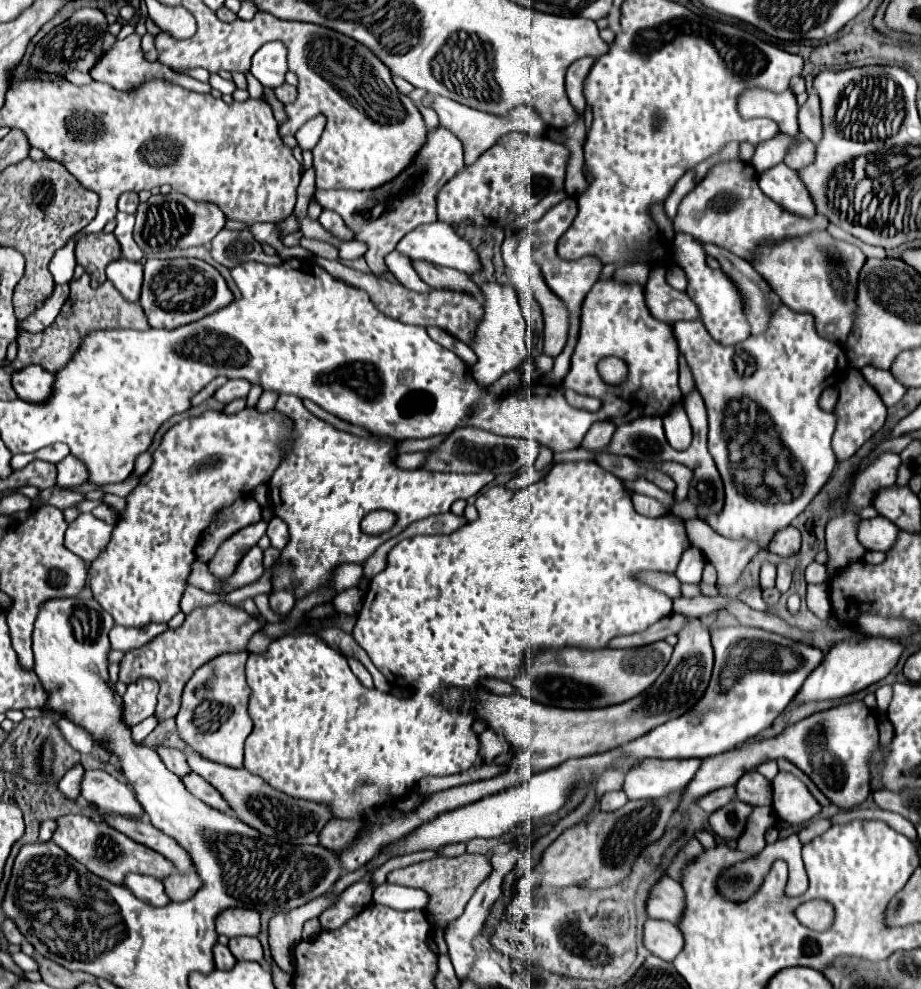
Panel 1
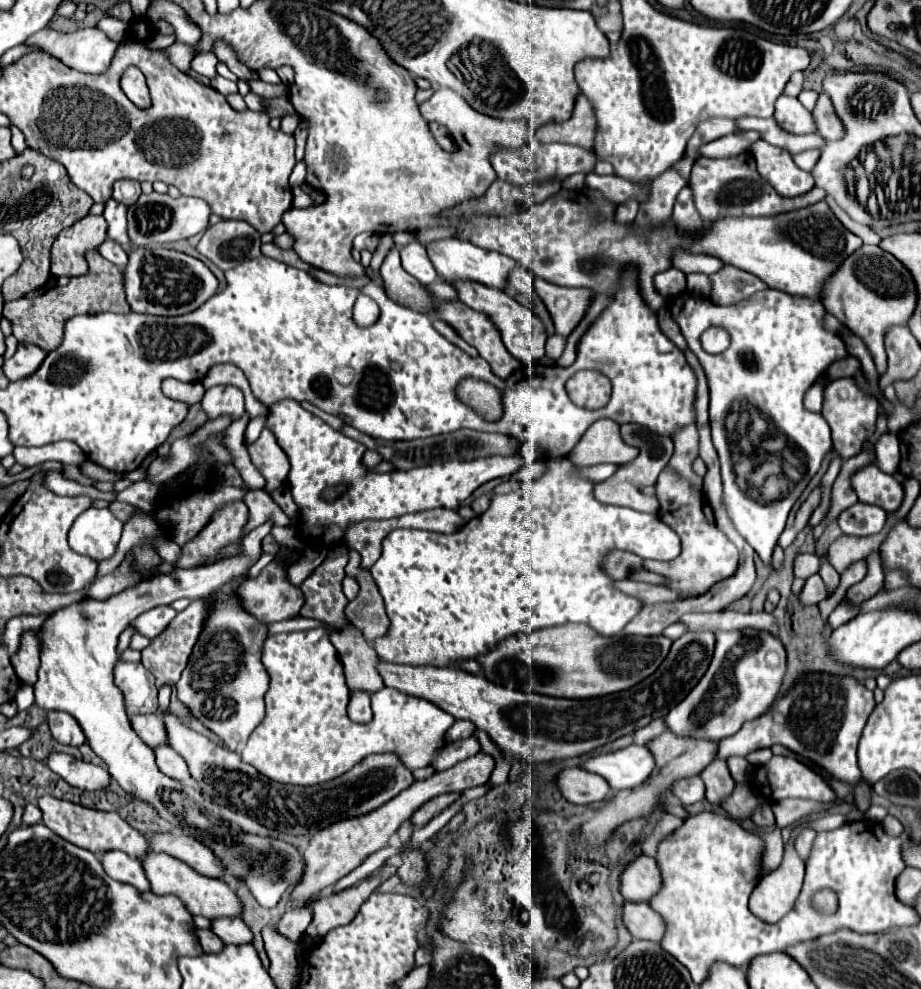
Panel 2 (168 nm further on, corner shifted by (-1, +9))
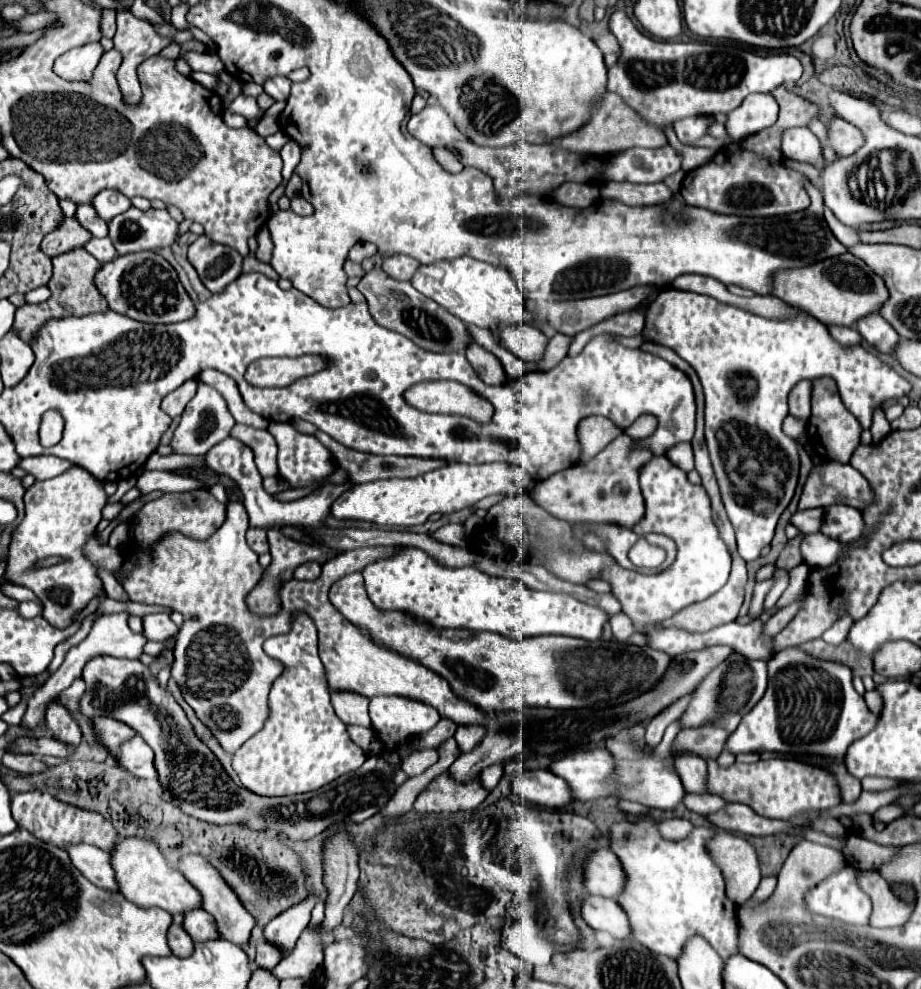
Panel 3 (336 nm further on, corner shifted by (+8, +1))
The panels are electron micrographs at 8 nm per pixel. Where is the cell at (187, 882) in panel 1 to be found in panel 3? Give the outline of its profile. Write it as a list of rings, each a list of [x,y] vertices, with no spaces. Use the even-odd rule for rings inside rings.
[[[125,837],[117,841],[111,853],[113,869],[117,871],[117,881],[121,883],[121,893],[139,907],[161,907],[171,915],[185,915],[193,909],[201,909],[201,893],[173,867],[167,865],[161,851],[147,839]]]

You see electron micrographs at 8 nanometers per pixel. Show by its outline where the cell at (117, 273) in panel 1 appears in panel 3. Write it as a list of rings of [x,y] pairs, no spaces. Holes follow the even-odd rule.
[[[105,237],[105,239],[91,239],[91,241],[85,245],[85,249],[87,249],[99,263],[111,263],[111,261],[117,257],[117,251],[115,251],[115,247],[113,247],[113,243],[111,243],[109,237]]]

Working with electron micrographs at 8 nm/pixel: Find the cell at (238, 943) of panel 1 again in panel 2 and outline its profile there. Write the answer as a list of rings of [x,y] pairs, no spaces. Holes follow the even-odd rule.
[[[214,919],[210,929],[214,929],[214,935],[218,935],[224,943],[250,943],[252,941],[252,931],[244,925],[244,921],[238,919]]]

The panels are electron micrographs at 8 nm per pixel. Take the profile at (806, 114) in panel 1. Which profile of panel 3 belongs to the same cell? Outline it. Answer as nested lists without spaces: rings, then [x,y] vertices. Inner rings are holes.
[[[831,117],[827,125],[827,143],[835,149],[837,155],[851,155],[861,147],[863,139],[857,127],[853,127],[851,123],[845,123],[839,117]]]

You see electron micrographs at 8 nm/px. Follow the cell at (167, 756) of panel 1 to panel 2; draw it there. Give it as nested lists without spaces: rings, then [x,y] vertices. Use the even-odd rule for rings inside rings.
[[[132,715],[130,725],[134,727],[136,735],[150,747],[158,747],[166,743],[164,723],[156,715]]]

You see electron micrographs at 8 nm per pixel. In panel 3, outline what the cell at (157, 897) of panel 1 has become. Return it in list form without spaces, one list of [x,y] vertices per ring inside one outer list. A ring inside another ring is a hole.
[[[69,845],[67,853],[73,865],[97,887],[107,891],[117,891],[117,879],[107,851],[101,851],[93,845]]]

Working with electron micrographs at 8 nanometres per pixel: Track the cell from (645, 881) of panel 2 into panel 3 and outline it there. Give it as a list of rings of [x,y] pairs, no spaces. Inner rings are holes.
[[[599,849],[589,855],[585,865],[585,887],[591,895],[617,899],[625,887],[627,875],[613,851]]]

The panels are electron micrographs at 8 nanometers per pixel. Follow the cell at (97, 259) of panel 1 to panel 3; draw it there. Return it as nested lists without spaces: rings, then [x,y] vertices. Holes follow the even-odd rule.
[[[65,219],[61,223],[61,227],[57,227],[57,231],[49,233],[43,239],[41,251],[47,257],[57,257],[57,255],[69,253],[77,247],[83,247],[91,239],[93,239],[93,235],[89,231],[85,231],[85,227],[81,227],[81,223],[77,223],[77,219]]]

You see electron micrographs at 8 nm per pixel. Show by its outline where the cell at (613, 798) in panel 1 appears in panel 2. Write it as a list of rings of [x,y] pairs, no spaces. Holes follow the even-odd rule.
[[[580,767],[560,771],[556,779],[556,787],[566,801],[576,805],[598,803],[610,793],[608,783],[600,775],[584,771]]]

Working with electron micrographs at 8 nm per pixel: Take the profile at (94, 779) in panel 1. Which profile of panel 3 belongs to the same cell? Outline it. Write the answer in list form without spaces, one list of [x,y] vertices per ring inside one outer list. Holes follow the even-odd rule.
[[[5,753],[3,765],[7,765],[9,769],[13,769],[17,773],[23,773],[23,775],[43,773],[43,771],[49,769],[43,761],[33,759],[33,755],[17,755],[17,753]]]

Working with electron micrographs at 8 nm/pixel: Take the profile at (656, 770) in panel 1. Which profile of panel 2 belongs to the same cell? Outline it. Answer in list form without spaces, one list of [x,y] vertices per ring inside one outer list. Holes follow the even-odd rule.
[[[630,745],[612,753],[588,757],[578,767],[604,777],[612,791],[622,791],[638,787],[652,773],[654,757],[646,747]]]

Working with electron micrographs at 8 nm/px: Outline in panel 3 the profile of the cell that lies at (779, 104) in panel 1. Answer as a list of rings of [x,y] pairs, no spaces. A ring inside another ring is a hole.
[[[793,127],[781,135],[781,151],[789,159],[805,161],[815,167],[823,167],[819,139],[807,127]]]

